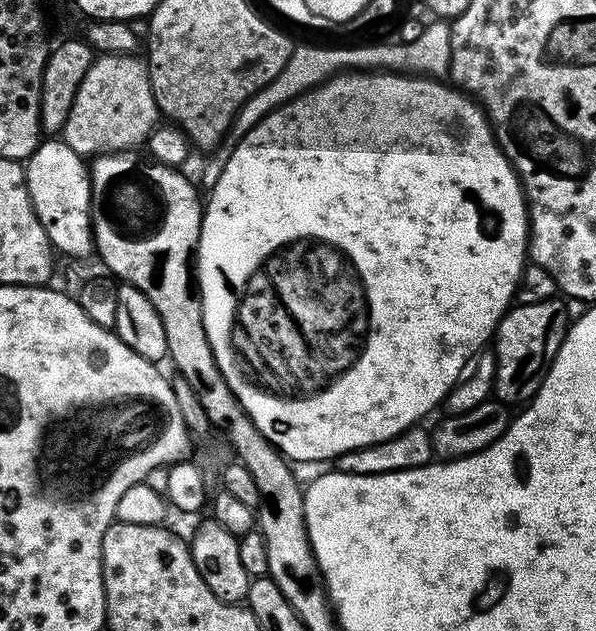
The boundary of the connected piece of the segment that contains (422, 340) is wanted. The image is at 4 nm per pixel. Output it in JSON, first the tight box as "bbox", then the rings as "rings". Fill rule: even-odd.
{"bbox":[195,70,529,462],"rings":[[[346,70],[294,96],[274,112],[268,112],[248,134],[236,141],[237,149],[229,157],[224,157],[219,178],[211,185],[210,192],[213,193],[207,196],[203,204],[201,237],[195,249],[195,280],[199,285],[203,330],[207,334],[211,354],[215,354],[215,366],[225,377],[241,409],[248,414],[251,422],[255,422],[259,434],[263,434],[263,438],[272,442],[273,447],[290,461],[332,462],[336,456],[351,451],[353,447],[371,446],[414,427],[420,421],[417,419],[427,415],[436,404],[438,407],[462,379],[461,371],[465,363],[469,359],[472,361],[483,346],[490,343],[497,330],[497,323],[514,303],[523,279],[529,247],[529,209],[525,190],[507,157],[501,160],[501,176],[497,176],[497,168],[477,168],[477,172],[445,172],[445,168],[441,168],[441,152],[449,152],[449,148],[441,148],[441,120],[445,120],[445,108],[449,108],[449,104],[461,104],[461,100],[457,100],[457,96],[445,96],[445,92],[441,92],[441,82],[433,78],[398,74],[392,70]],[[429,100],[433,100],[433,108],[441,108],[441,112],[429,112]],[[445,176],[461,180],[461,188],[449,188],[449,192],[445,192],[445,188],[441,188],[441,180],[445,180]],[[249,272],[253,272],[253,278],[263,276],[271,290],[271,298],[263,298],[265,302],[271,302],[265,304],[265,312],[261,312],[267,318],[265,322],[271,328],[279,328],[283,336],[291,338],[291,392],[296,395],[293,401],[283,401],[283,394],[279,396],[269,388],[263,388],[257,376],[249,372],[249,368],[241,368],[235,360],[235,348],[233,354],[230,354],[231,284],[241,284]],[[347,330],[351,330],[349,334],[353,334],[355,340],[369,342],[365,356],[362,356],[357,367],[347,367],[351,363],[351,356],[335,338],[335,334],[345,334]],[[323,355],[333,360],[338,359],[346,366],[344,373],[335,377],[326,388],[304,396],[305,379],[312,376],[315,362]]]}

